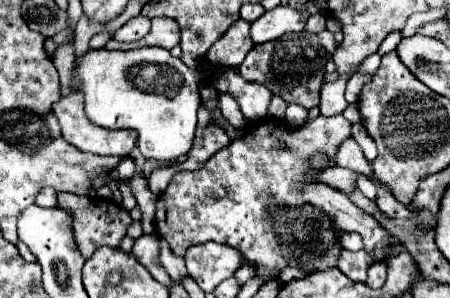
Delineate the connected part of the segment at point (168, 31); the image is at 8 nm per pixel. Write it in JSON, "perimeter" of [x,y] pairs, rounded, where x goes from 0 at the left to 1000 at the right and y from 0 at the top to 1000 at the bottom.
{"perimeter":[[[356,54],[356,60],[338,67],[333,107],[311,141],[267,148],[267,141],[240,134],[236,161],[244,161],[244,168],[289,168],[289,161],[307,161],[307,154],[356,154],[356,161],[382,168],[396,148],[400,148],[400,94],[396,94],[391,67]]]}

